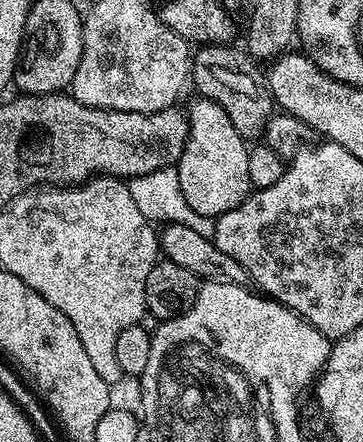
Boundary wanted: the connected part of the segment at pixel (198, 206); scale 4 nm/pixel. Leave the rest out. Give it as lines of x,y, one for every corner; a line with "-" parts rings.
196,98
192,105
187,105
188,113
188,137
186,138
186,150
182,158
174,165
178,172
179,185
182,195
186,198
190,209
196,210
198,214
211,216
213,218
226,214
226,210
234,210
253,191
250,182
250,162
248,161
249,145
245,137
234,130
234,122
226,118
226,110
213,100

